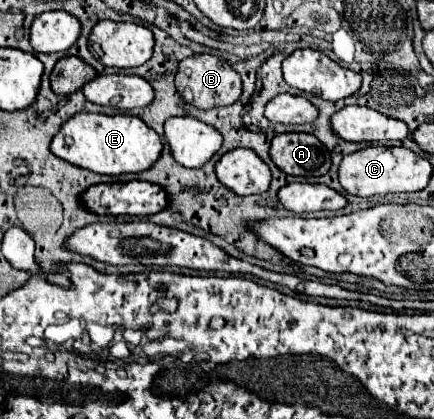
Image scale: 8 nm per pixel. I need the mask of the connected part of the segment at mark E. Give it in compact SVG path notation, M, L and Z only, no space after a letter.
M93 112L73 114L61 124L59 132L51 138L49 144L49 150L57 158L97 174L125 174L147 170L157 160L157 154L161 154L161 148L161 138L141 118L129 114L107 116Z

